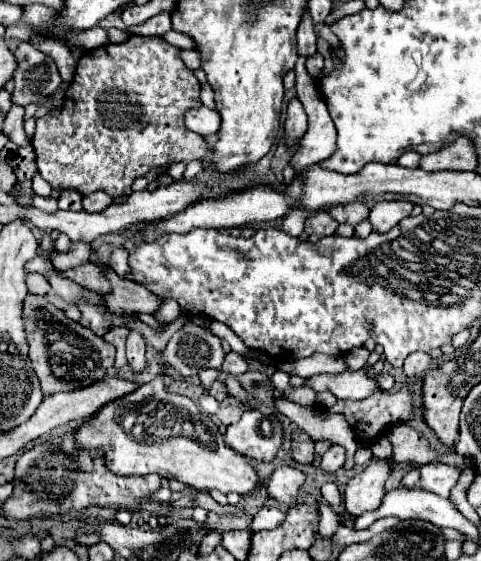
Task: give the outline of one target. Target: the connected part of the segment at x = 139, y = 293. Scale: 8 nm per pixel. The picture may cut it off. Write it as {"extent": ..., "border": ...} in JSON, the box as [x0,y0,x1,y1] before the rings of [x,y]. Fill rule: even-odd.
{"extent":[103,269,163,317],"border":[[[105,269],[103,273],[113,285],[113,293],[107,295],[111,313],[119,317],[135,317],[139,313],[155,313],[163,305],[163,299],[151,293],[145,285],[121,279],[113,269]]]}

